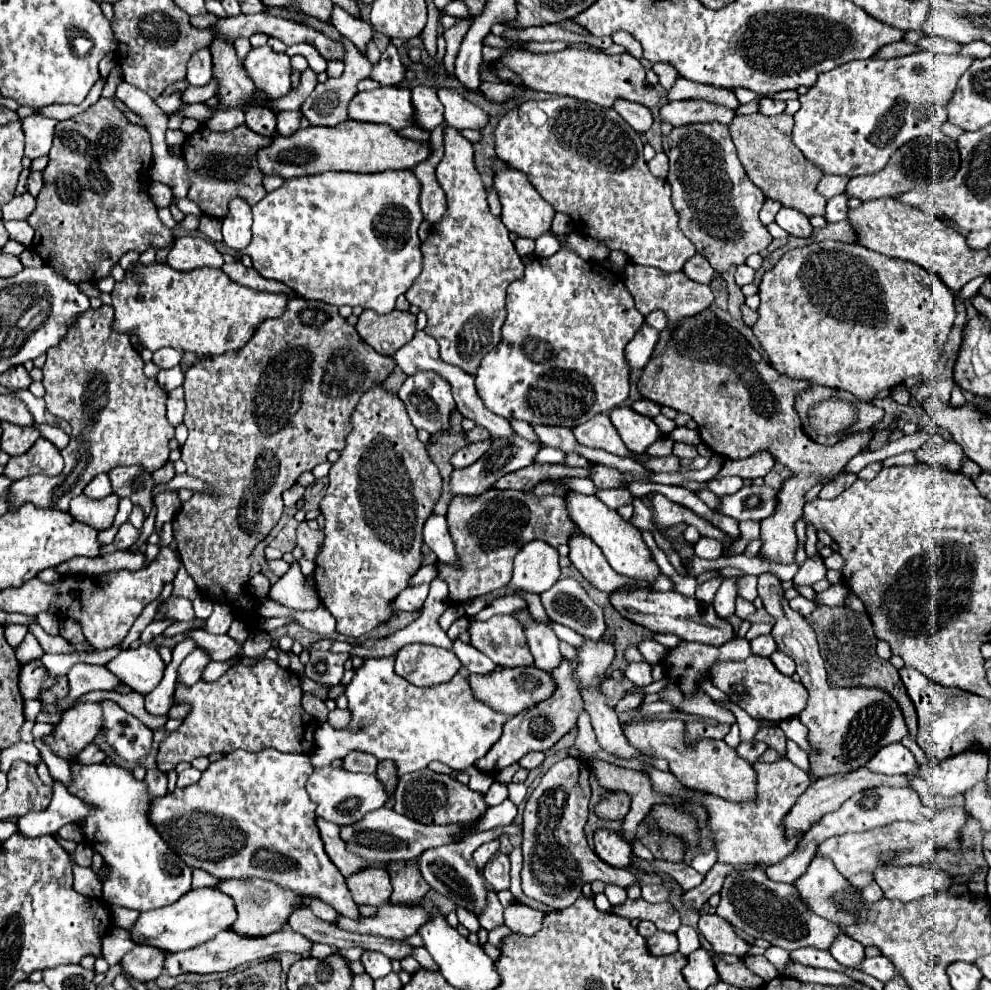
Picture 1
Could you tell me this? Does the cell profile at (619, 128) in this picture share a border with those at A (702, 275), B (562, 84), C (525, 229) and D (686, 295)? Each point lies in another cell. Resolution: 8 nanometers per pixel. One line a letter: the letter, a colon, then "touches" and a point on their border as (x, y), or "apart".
A: touches (688, 259)
B: touches (586, 101)
C: touches (528, 181)
D: touches (654, 267)

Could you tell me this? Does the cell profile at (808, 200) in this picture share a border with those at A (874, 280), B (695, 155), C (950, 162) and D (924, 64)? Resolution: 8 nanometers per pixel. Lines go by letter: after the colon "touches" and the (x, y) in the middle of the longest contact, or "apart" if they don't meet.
A: apart
B: touches (742, 164)
C: apart
D: touches (802, 151)

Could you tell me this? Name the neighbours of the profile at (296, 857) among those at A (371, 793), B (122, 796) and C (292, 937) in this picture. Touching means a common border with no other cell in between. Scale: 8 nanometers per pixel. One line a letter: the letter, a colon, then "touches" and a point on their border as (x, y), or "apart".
A: touches (309, 795)
B: touches (164, 839)
C: apart

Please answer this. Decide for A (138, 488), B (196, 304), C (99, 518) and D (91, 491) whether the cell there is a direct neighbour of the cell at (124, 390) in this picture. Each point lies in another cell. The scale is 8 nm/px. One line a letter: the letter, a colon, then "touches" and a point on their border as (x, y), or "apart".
A: touches (132, 465)
B: touches (113, 325)
C: touches (72, 500)
D: touches (92, 479)

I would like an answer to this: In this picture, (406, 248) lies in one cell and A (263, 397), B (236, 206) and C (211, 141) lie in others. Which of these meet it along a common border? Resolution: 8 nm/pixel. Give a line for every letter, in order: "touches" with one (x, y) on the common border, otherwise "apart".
A: touches (316, 299)
B: touches (251, 228)
C: touches (260, 200)

